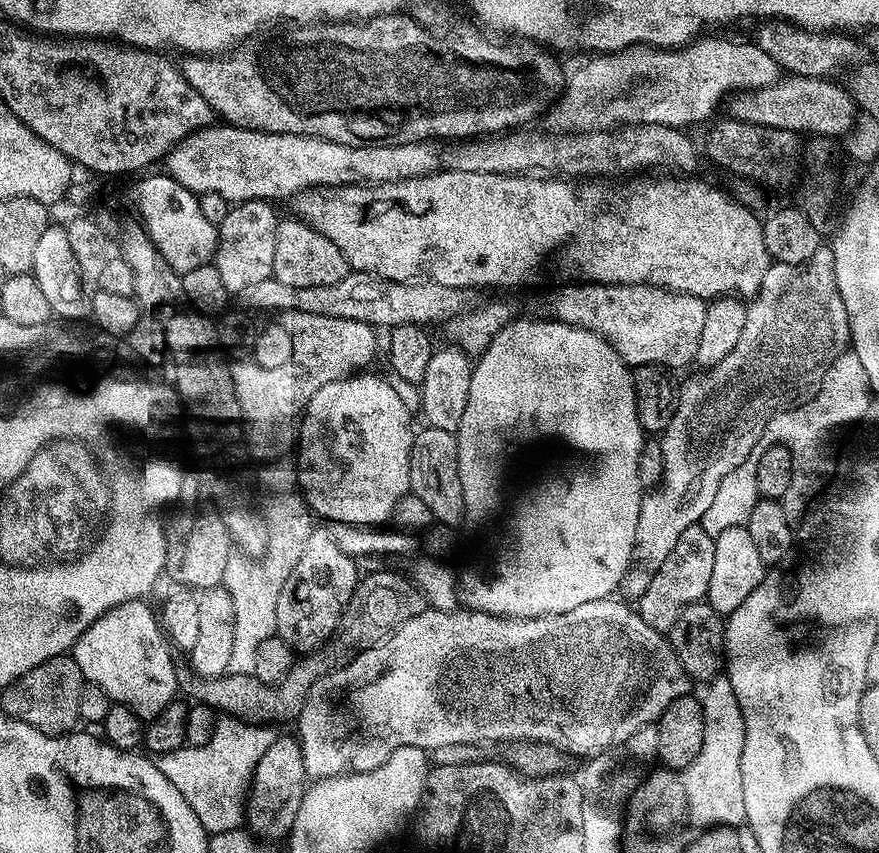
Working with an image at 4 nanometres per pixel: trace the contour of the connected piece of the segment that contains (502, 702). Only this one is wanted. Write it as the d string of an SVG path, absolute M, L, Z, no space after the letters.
M616 599L586 602L582 606L574 606L574 610L566 614L525 620L509 620L505 616L490 616L485 612L471 610L443 612L437 608L425 607L424 612L410 618L410 622L400 623L380 644L375 644L370 650L358 654L345 668L331 672L330 675L314 682L314 686L310 686L310 694L306 694L306 703L302 705L300 717L294 721L305 773L313 781L318 781L328 776L345 776L348 772L369 772L382 766L382 762L386 762L386 758L390 758L390 754L394 754L394 750L402 746L418 746L431 750L438 746L455 744L484 746L496 744L499 740L508 740L507 742L529 740L554 746L568 758L572 756L591 758L609 752L611 748L617 748L619 744L626 742L626 738L630 738L630 734L642 730L648 724L655 724L666 710L666 706L670 706L670 702L689 695L690 681L686 670L678 662L671 643L661 633L646 626L639 611L631 603Z

